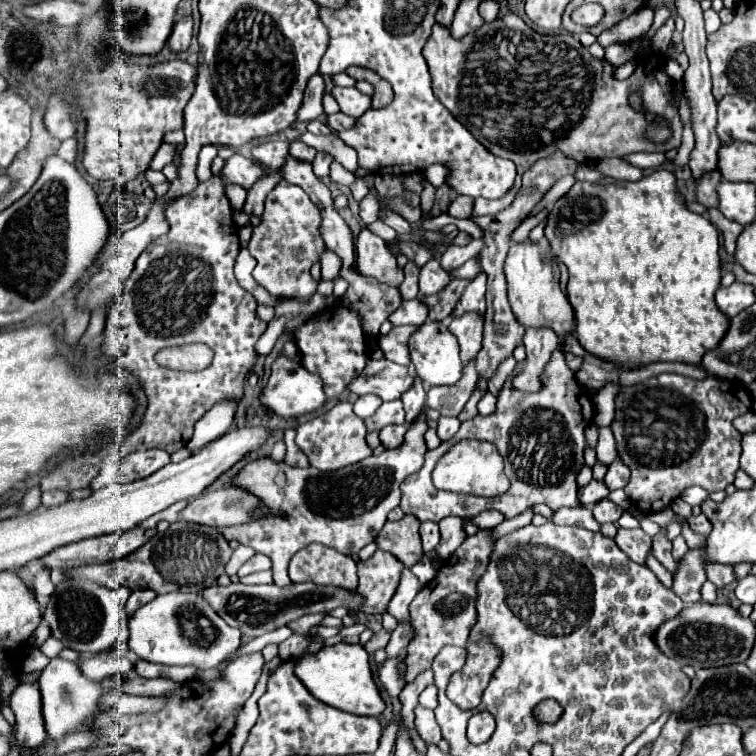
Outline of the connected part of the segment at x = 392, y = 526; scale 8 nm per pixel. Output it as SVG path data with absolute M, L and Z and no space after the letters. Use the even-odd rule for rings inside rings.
M406 514L398 522L386 522L380 534L376 534L374 542L380 550L390 552L396 556L404 566L412 566L422 556L422 542L418 534L420 522L412 518L412 514Z

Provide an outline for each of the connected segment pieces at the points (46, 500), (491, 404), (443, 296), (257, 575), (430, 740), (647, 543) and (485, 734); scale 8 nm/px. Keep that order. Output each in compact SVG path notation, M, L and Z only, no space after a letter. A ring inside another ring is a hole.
M52 490L52 492L42 494L42 504L44 506L58 506L66 500L68 500L68 492L64 492L64 490Z
M489 390L485 392L481 400L478 402L477 408L479 414L482 416L490 415L496 406L496 397L493 396Z
M454 278L440 294L422 298L422 302L428 306L428 314L430 314L428 318L440 322L440 320L444 320L446 316L450 316L452 310L454 310L454 306L458 304L458 300L460 300L460 296L462 296L462 292L464 292L466 286L468 286L466 280Z
M272 570L254 572L254 574L250 574L250 576L240 578L240 582L244 582L244 584L272 584Z
M422 706L416 708L416 730L426 744L438 746L438 742L442 740L442 732L440 732L440 726L434 718L434 712L426 710Z
M618 528L614 542L620 546L620 550L624 554L628 554L628 558L632 558L638 564L646 562L646 556L652 548L652 538L648 534L644 534L642 528L636 528L636 530Z
M489 712L474 714L468 721L467 738L472 744L479 745L491 737L495 728L496 722Z

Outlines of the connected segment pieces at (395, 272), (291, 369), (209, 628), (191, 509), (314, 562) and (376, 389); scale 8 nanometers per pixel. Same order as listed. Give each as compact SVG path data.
M362 228L356 238L356 266L362 276L376 278L390 286L398 286L404 278L402 268L396 264L396 258L390 254L384 240L368 228Z
M278 354L278 358L272 362L270 382L264 388L260 400L266 408L270 408L274 414L284 418L300 418L300 416L312 414L326 402L324 384L320 382L320 376L308 372L302 364L292 362L290 358L284 358L284 354Z
M170 592L156 596L152 602L136 610L130 618L130 650L148 662L188 662L184 666L216 668L228 654L240 646L240 630L228 626L208 602L198 594Z
M220 488L216 492L206 492L188 502L180 512L184 522L204 524L204 526L234 526L250 522L250 510L258 506L258 498L240 488Z
M310 544L296 552L290 560L288 574L292 582L332 584L356 590L356 562L324 544Z
M368 360L368 370L360 374L360 378L352 380L352 386L348 386L350 392L356 396L364 394L376 394L382 400L398 400L404 390L408 390L414 382L414 374L406 366L388 362L388 360Z

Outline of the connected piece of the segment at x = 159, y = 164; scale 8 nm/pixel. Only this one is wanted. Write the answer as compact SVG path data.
M162 144L160 148L158 148L158 152L154 154L154 158L152 158L152 162L150 162L150 168L152 170L162 170L166 164L170 164L172 162L172 158L174 158L174 152L176 152L176 144Z

